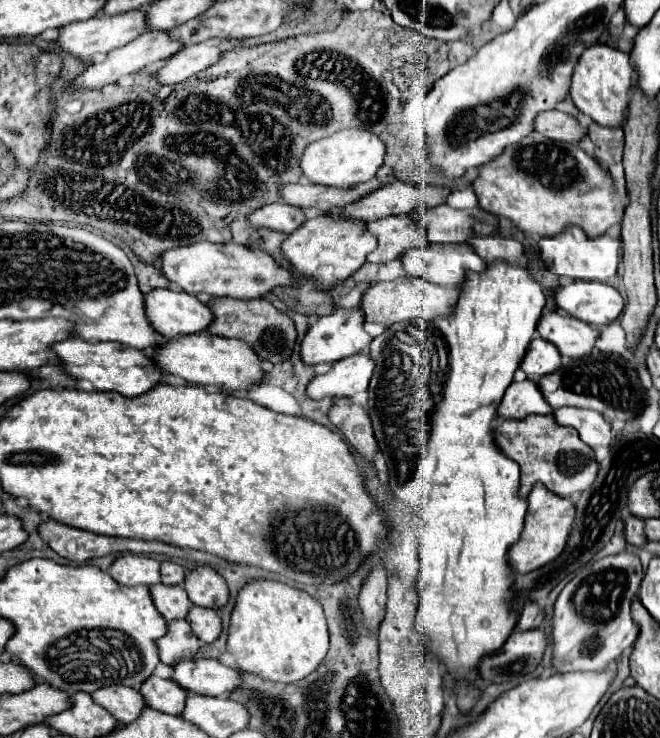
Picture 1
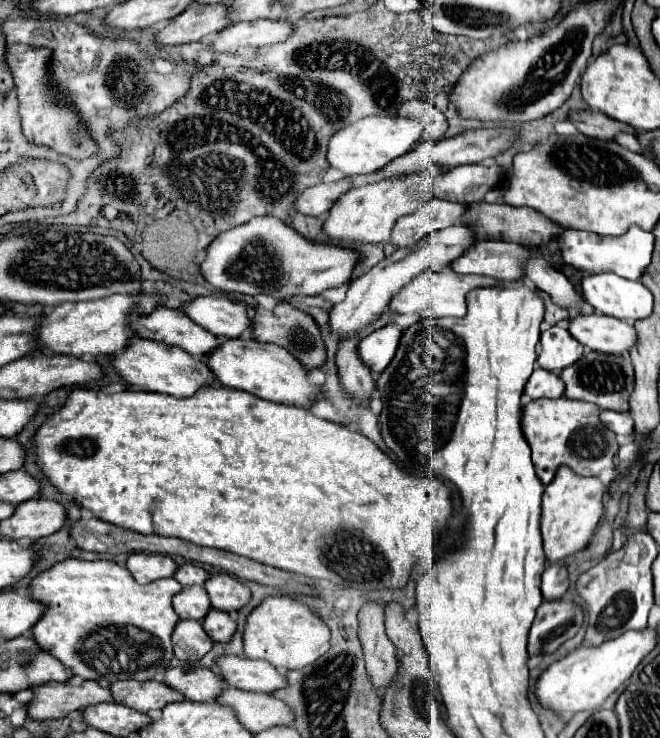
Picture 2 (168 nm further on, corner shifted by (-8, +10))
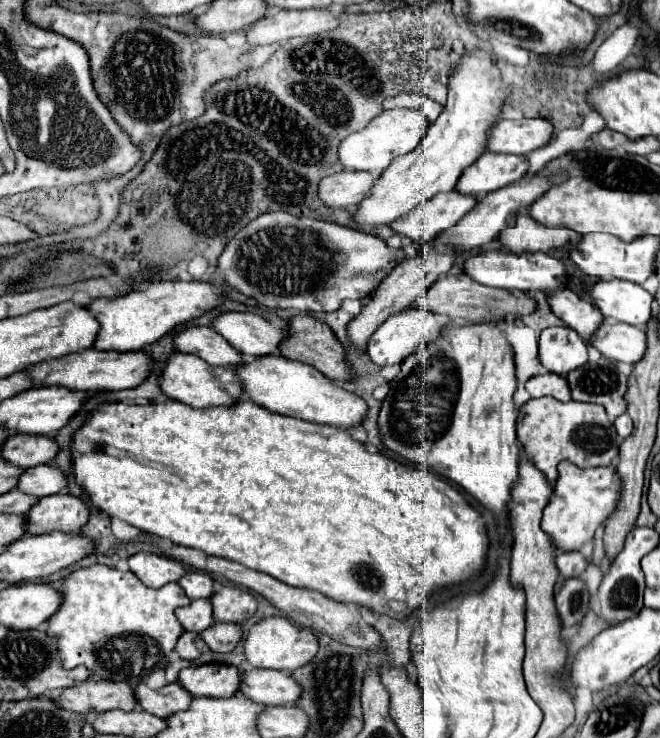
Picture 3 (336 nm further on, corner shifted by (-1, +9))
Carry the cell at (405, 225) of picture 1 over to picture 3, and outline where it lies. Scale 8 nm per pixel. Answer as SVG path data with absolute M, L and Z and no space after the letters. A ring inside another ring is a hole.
M452 189L426 199L420 207L396 219L390 227L416 243L426 243L448 227L454 227L468 211L472 211L476 203L478 199L474 195L460 195Z

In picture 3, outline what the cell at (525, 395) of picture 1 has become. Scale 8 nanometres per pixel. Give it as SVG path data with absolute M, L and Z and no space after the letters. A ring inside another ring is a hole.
M542 373L526 381L526 389L532 397L554 397L558 401L568 401L570 391L568 391L568 381L566 377L558 373Z

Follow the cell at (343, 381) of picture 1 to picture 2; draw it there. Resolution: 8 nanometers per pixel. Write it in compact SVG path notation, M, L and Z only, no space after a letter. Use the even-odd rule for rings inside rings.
M387 324L383 328L371 332L369 336L365 336L357 346L361 362L375 374L383 372L385 366L395 356L401 332L403 332L403 328L399 328L395 324Z

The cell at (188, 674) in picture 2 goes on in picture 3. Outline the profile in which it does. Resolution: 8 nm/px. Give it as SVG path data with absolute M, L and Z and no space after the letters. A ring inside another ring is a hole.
M200 665L180 671L180 683L194 697L232 697L242 683L242 669L234 665Z

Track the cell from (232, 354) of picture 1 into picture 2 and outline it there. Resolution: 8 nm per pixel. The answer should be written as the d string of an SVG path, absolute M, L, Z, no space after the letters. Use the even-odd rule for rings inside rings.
M225 338L213 352L203 356L203 362L207 362L207 368L223 386L245 390L265 400L305 406L307 402L313 402L319 396L319 386L313 386L305 380L303 366L287 350L269 342L261 344L255 340Z

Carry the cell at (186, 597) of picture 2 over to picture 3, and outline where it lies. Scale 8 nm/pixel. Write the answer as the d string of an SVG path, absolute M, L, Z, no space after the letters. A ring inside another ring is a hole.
M196 599L188 607L176 609L178 621L184 625L186 631L204 631L210 625L214 625L214 615L212 615L212 603L210 599Z

